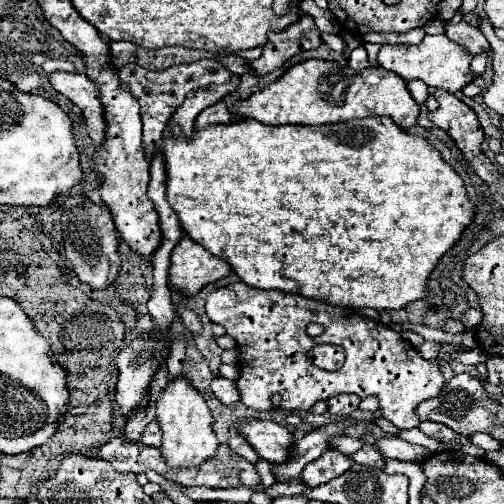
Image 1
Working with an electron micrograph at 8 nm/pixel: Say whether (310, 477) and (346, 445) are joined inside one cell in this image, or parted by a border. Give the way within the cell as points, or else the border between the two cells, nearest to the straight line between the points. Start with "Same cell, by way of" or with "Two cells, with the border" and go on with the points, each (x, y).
Two cells, with the border (328, 448), (334, 449), (335, 451), (342, 453), (343, 455), (351, 456)

